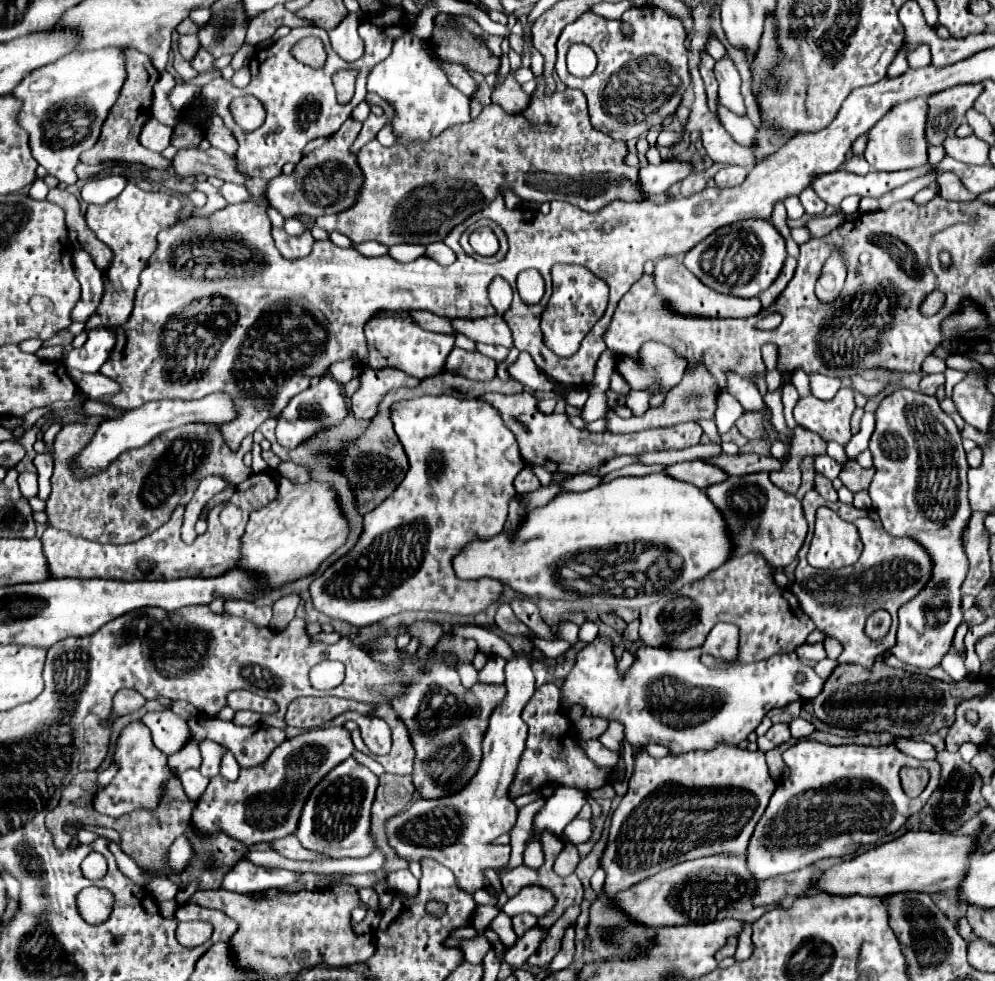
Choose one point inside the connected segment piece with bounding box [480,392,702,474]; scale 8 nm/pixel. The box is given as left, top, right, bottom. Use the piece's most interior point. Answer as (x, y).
(547, 440)

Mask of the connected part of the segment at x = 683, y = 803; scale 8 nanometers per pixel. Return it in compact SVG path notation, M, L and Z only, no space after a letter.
M718 746L714 750L694 750L676 758L652 758L646 748L640 748L634 762L634 772L628 780L628 792L620 800L610 820L608 842L600 858L600 868L606 872L604 896L612 896L664 868L716 854L744 854L748 836L764 814L776 782L772 780L764 752L748 752L736 746Z

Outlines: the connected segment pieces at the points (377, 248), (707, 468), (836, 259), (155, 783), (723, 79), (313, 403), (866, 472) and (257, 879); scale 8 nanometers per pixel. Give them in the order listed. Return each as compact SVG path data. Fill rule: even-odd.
M362 242L356 246L356 250L360 250L366 256L380 256L380 254L388 254L388 246L380 244L380 242Z
M690 460L690 462L678 462L674 466L668 466L666 468L666 474L678 478L678 480L684 480L684 482L690 482L698 488L706 488L710 484L716 484L716 482L722 482L728 478L728 474L718 468L716 464L708 462L708 460Z
M834 250L830 254L830 258L824 262L822 274L820 274L818 284L816 284L816 296L820 300L828 300L828 302L834 300L844 286L846 272L848 272L848 266L846 266L844 256L838 250Z
M130 722L126 728L122 728L116 740L114 764L118 766L118 774L106 788L98 790L94 796L94 808L100 814L114 818L134 810L156 810L166 794L166 784L174 774L168 768L168 756L154 746L150 730L142 722Z
M730 56L716 62L714 74L718 80L718 104L726 106L730 112L738 116L746 116L746 104L740 94L740 74L732 64Z
M324 376L316 386L306 388L304 392L296 394L288 406L284 408L284 412L278 418L278 426L276 426L276 438L282 446L286 448L294 448L298 446L304 438L308 438L312 432L316 432L318 428L324 426L332 426L338 424L342 418L346 416L346 408L344 408L344 396L340 394L340 384L334 382L332 378Z
M848 462L844 466L844 470L840 472L840 480L844 482L844 486L852 492L858 492L862 488L868 488L874 476L874 466L872 468L862 468L858 462Z
M240 860L226 876L224 888L232 892L260 892L278 888L294 880L294 872L282 872L280 868L256 866L250 860Z

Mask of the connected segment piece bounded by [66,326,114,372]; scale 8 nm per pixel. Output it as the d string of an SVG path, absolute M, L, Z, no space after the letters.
M100 326L96 330L90 330L86 344L82 348L74 348L68 354L66 366L76 368L80 372L98 372L104 360L108 358L108 352L112 346L114 346L114 340L108 328Z

